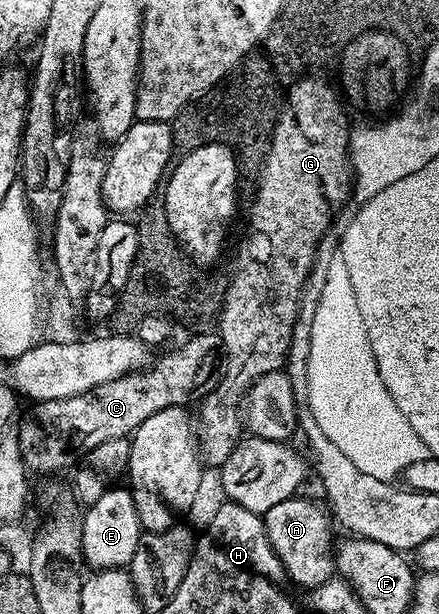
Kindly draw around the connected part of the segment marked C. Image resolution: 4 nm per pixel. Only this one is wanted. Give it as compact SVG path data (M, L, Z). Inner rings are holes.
M193 334L188 338L190 340L182 348L177 348L174 352L169 352L166 356L159 357L158 360L156 357L152 363L136 372L128 372L126 376L120 376L111 382L103 382L89 392L72 396L66 400L40 401L34 407L37 408L33 412L34 421L29 420L22 428L19 428L19 455L24 467L30 473L57 472L60 468L65 468L69 464L69 452L65 448L57 448L60 444L70 444L73 448L81 448L80 450L99 448L103 442L132 437L133 431L143 422L147 422L147 418L151 418L151 414L159 414L159 410L189 406L192 400L194 402L204 400L207 393L214 392L217 388L219 379L219 340L213 334ZM36 423L41 427L41 432L45 435L46 442L53 448L37 448Z

